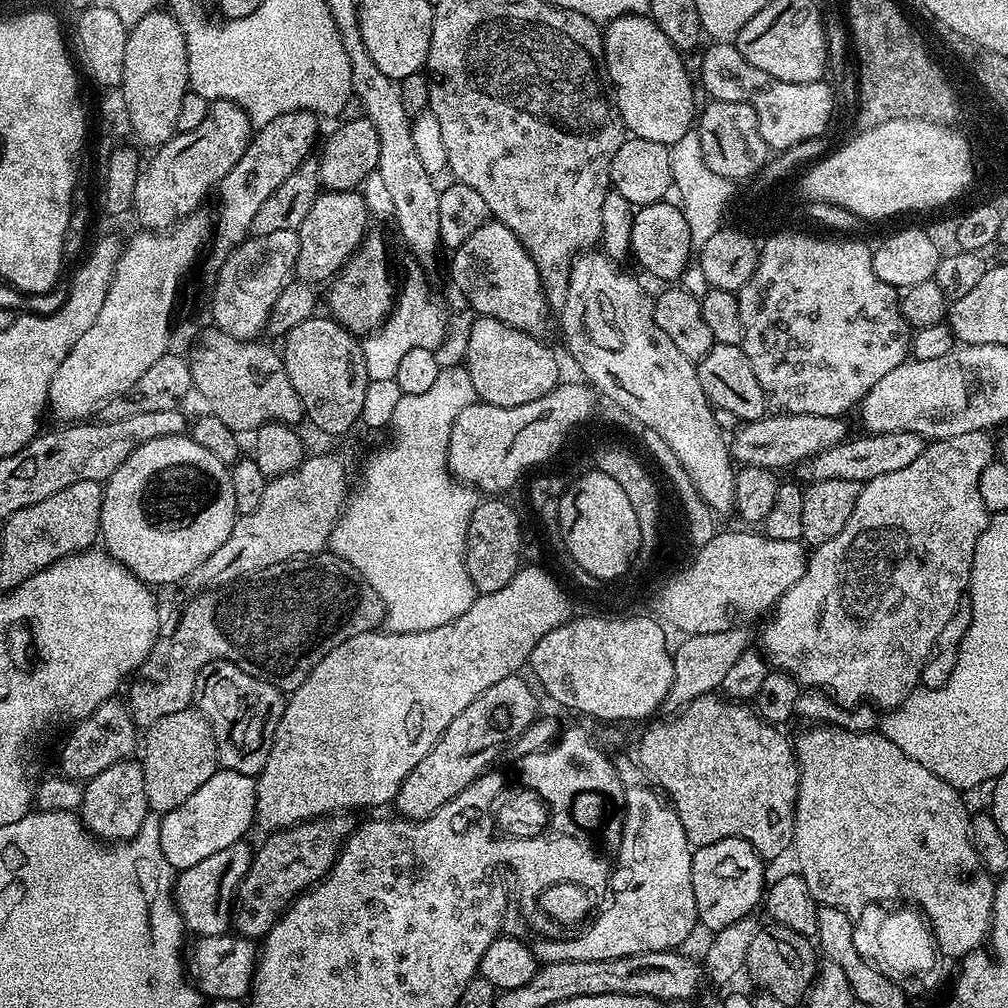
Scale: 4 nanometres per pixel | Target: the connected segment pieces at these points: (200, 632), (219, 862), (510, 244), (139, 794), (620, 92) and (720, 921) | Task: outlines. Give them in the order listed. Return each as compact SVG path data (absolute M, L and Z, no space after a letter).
M328 550L314 556L283 560L274 566L266 566L262 570L253 572L251 576L245 576L239 580L235 580L233 584L225 584L222 588L200 590L193 596L196 597L185 606L184 613L177 618L176 625L172 628L172 633L169 636L167 634L161 634L156 637L150 654L144 660L144 665L136 669L134 675L131 677L130 683L127 685L127 688L128 686L129 688L128 696L126 695L126 703L137 729L146 730L154 722L158 722L158 718L166 718L166 714L178 714L178 710L186 710L187 708L193 707L192 695L194 694L196 675L202 670L202 666L206 666L210 662L228 660L232 664L237 664L246 674L250 674L259 680L270 682L276 688L280 689L281 692L290 694L294 690L298 690L298 686L302 686L302 682L306 682L310 670L314 670L314 666L318 666L318 662L322 662L322 658L326 658L326 654L330 654L330 650L334 650L334 646L342 646L342 642L346 642L346 638L354 638L354 634L375 632L386 620L382 598L378 598L375 590L356 573L354 566L350 566L350 562L346 562L340 556L333 556L331 551Z
M241 842L226 846L226 850L210 854L210 858L183 869L175 877L176 911L184 919L185 929L189 933L196 932L197 937L223 936L229 931L236 892L240 889L242 878L248 873L254 855L253 849L248 849L246 845L247 843Z
M489 219L487 224L478 226L462 246L458 246L451 253L452 256L452 280L456 288L468 299L468 304L473 308L476 316L489 316L498 318L500 322L506 322L523 332L529 332L531 336L539 337L544 328L544 315L550 311L548 295L544 293L542 278L538 274L538 266L534 266L534 258L522 246L518 234L510 230L500 220Z
M139 759L119 760L114 766L106 766L102 774L94 774L94 778L84 784L84 797L78 809L78 815L84 821L85 828L102 842L123 842L132 840L134 834L142 826L142 822L150 815L144 789L144 766Z
M647 14L620 16L607 21L602 35L604 72L610 81L625 129L635 139L646 142L669 146L678 142L678 138L693 127L698 112L698 103L692 97L694 80L684 69L685 57Z
M722 838L722 842L701 844L692 854L692 881L694 882L694 902L696 903L696 918L702 926L708 926L713 932L722 930L743 916L751 916L757 910L756 903L761 903L766 892L764 880L765 861L742 838Z

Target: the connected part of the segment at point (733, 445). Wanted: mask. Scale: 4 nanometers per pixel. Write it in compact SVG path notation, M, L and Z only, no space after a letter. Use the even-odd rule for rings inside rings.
M765 414L761 420L750 420L741 423L730 436L730 451L737 465L758 466L759 468L791 469L801 460L830 446L838 446L849 435L847 419L822 414ZM776 415L776 416L772 416Z

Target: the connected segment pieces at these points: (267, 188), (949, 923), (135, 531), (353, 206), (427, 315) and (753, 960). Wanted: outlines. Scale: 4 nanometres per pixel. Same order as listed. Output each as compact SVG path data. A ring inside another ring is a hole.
M287 112L270 122L259 125L254 135L249 139L242 158L222 178L218 185L220 192L220 205L214 212L214 231L210 236L210 248L212 244L212 257L203 261L204 268L209 274L220 271L224 265L224 259L236 249L236 247L247 240L254 222L254 214L257 213L262 202L273 194L294 170L298 169L304 160L309 159L312 147L316 144L317 117L311 112Z
M808 726L805 729L805 732L800 737L795 737L794 740L796 762L800 766L800 781L796 795L794 853L796 852L796 864L800 867L797 868L798 875L806 882L806 886L810 886L810 894L814 894L817 904L839 912L859 914L870 904L907 902L919 909L931 924L936 934L936 947L945 957L963 958L974 951L983 949L992 931L992 907L996 886L993 877L984 871L980 857L976 855L976 847L972 845L972 822L970 811L968 812L963 798L960 797L963 795L946 782L939 780L934 774L930 774L926 766L902 754L902 750L898 750L898 746L894 746L894 742L887 740L879 731L851 732L827 726Z
M181 434L166 438L154 438L154 442L146 442L142 446L138 446L138 450L134 450L134 454L130 454L130 458L126 458L126 462L122 462L122 466L118 466L118 470L114 470L114 474L104 484L100 536L102 544L104 540L103 547L108 555L113 556L122 566L126 566L144 584L149 586L176 584L179 580L180 583L187 581L192 572L198 570L198 566L202 566L202 562L206 562L206 558L210 558L210 554L214 554L214 550L218 550L218 546L222 546L222 542L226 542L226 538L230 538L230 530L236 525L237 519L234 482L229 465L218 462L218 458L214 458L214 454L210 454L210 450L198 446L198 442L194 442L191 435Z
M321 191L313 202L305 221L298 229L298 262L296 263L295 279L304 280L315 285L316 280L327 281L334 276L345 261L359 247L368 229L370 213L363 195L359 191L330 192Z
M410 273L404 289L401 292L399 289L395 297L391 316L380 327L367 333L360 340L362 358L366 358L366 374L369 381L381 381L385 385L395 381L398 374L398 362L402 362L402 357L409 350L439 349L438 346L443 342L447 332L448 316L444 313L443 306L436 301L431 286L424 281L422 273Z
M769 923L767 927L761 927L756 933L754 942L750 942L750 950L744 959L747 975L752 975L753 982L758 986L757 989L773 995L774 998L780 999L789 1006L803 1005L808 993L812 991L812 985L816 983L818 971L817 949L809 937L798 934L794 930L786 930L780 924L773 923Z

